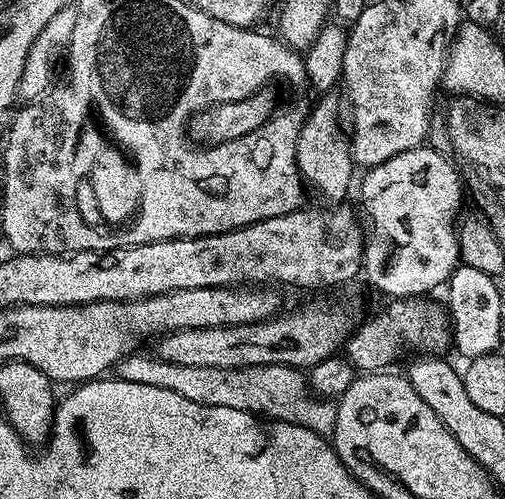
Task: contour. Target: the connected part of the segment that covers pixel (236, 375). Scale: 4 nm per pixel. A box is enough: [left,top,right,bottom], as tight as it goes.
[115,354,336,439]

